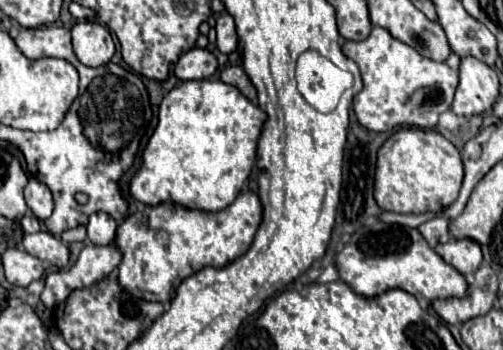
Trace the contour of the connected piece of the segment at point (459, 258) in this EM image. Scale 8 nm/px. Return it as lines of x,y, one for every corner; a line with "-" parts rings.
465,238
465,240
449,240
445,244
435,246
435,252
447,262
451,264
455,270
459,270
463,276
473,274
483,256
481,256
481,248
477,246
477,242

